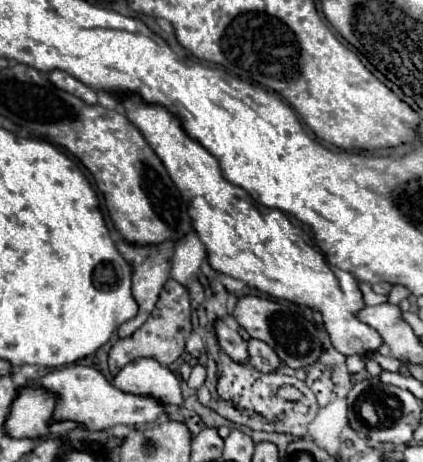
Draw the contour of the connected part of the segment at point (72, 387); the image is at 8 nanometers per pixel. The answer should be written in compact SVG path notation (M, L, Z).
M69 365L61 367L49 375L45 375L39 385L45 389L57 393L59 403L55 407L55 419L71 419L81 425L85 425L87 431L103 431L113 425L129 425L129 427L139 427L143 423L153 423L161 415L165 415L165 405L159 403L153 397L147 395L133 395L117 389L111 385L95 367L83 367L83 365Z

